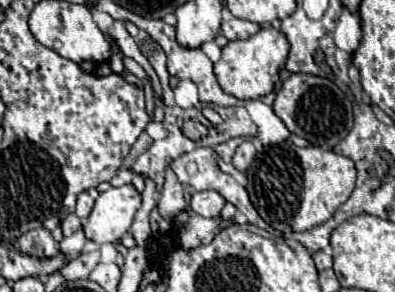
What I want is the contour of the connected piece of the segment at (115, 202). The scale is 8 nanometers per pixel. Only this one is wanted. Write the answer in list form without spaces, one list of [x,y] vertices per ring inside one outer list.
[[[132,185],[112,187],[98,195],[82,229],[86,239],[96,243],[116,243],[130,229],[140,209],[142,197]]]

